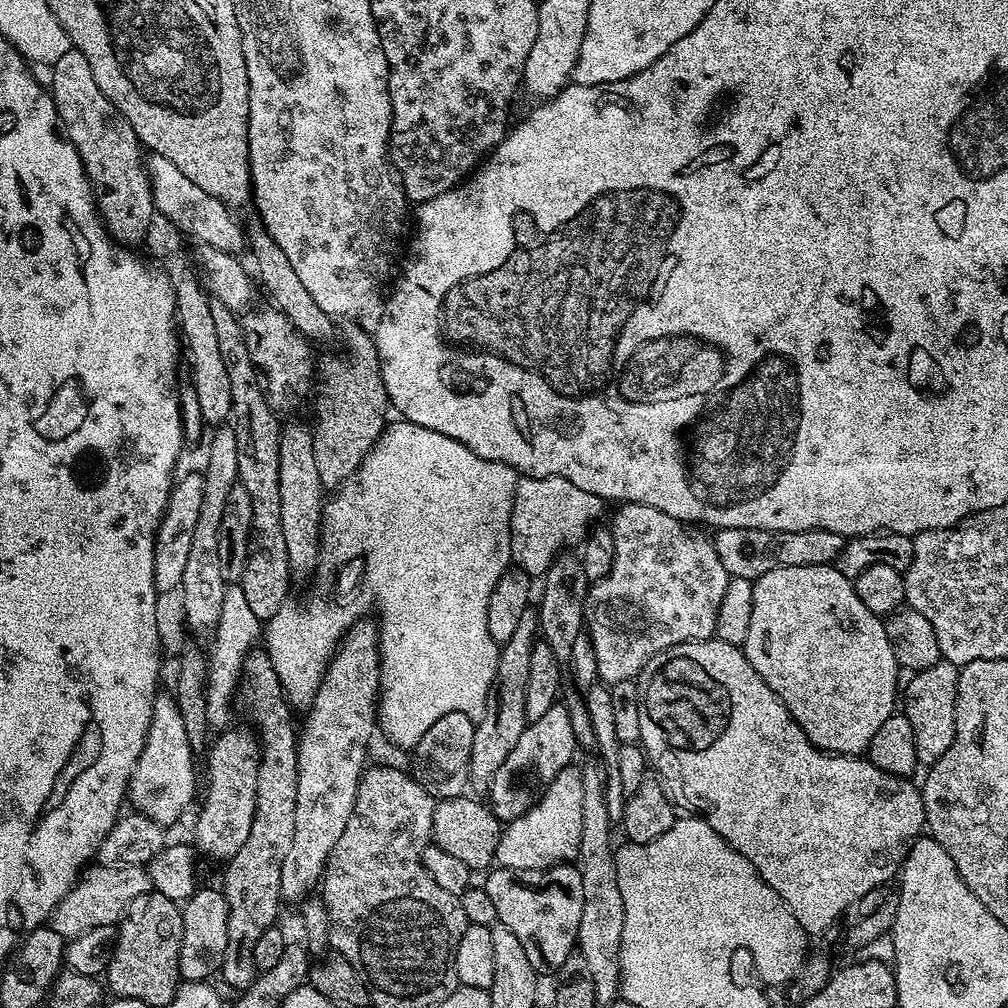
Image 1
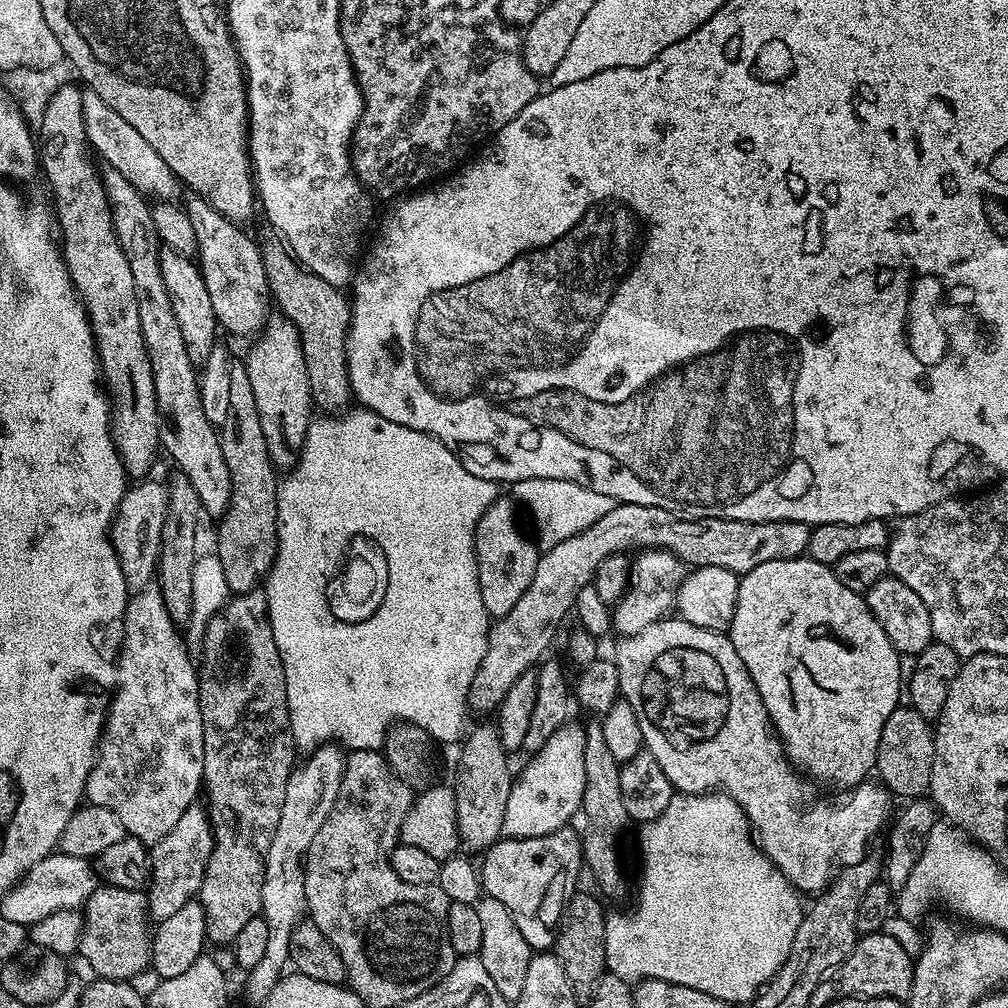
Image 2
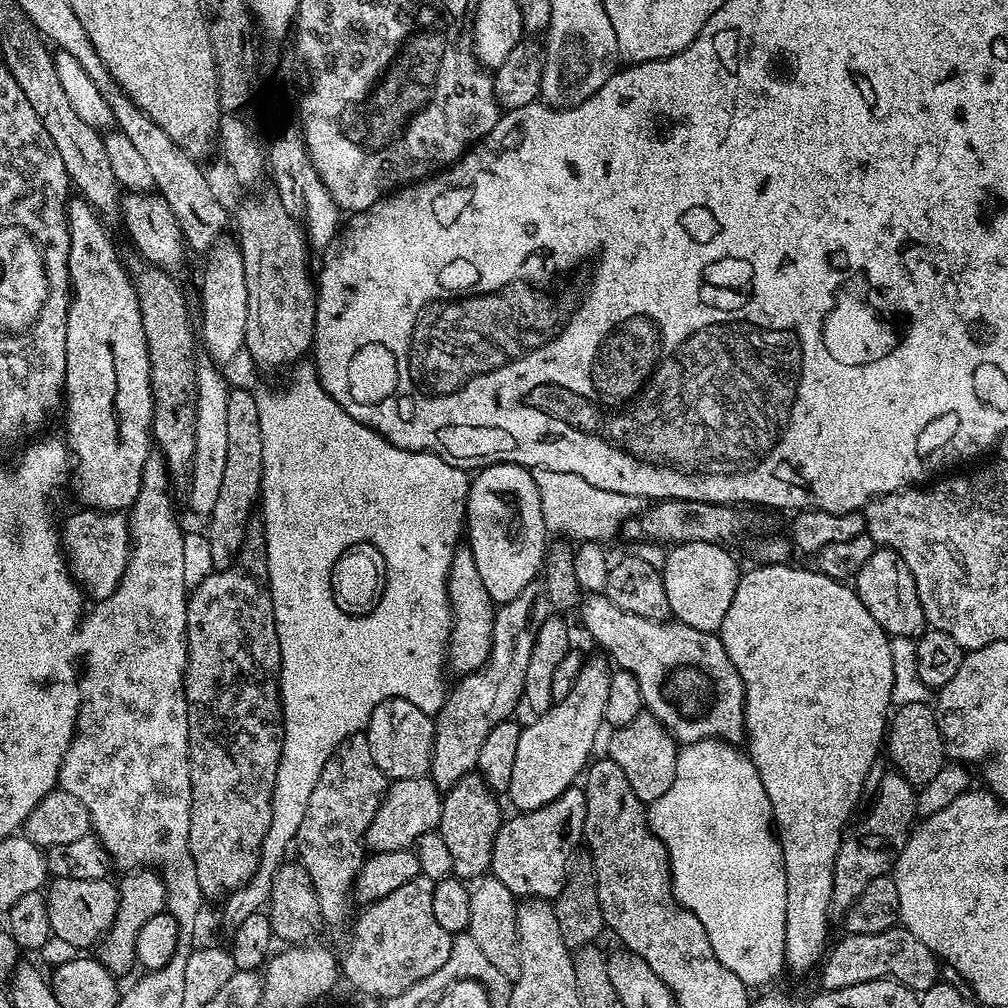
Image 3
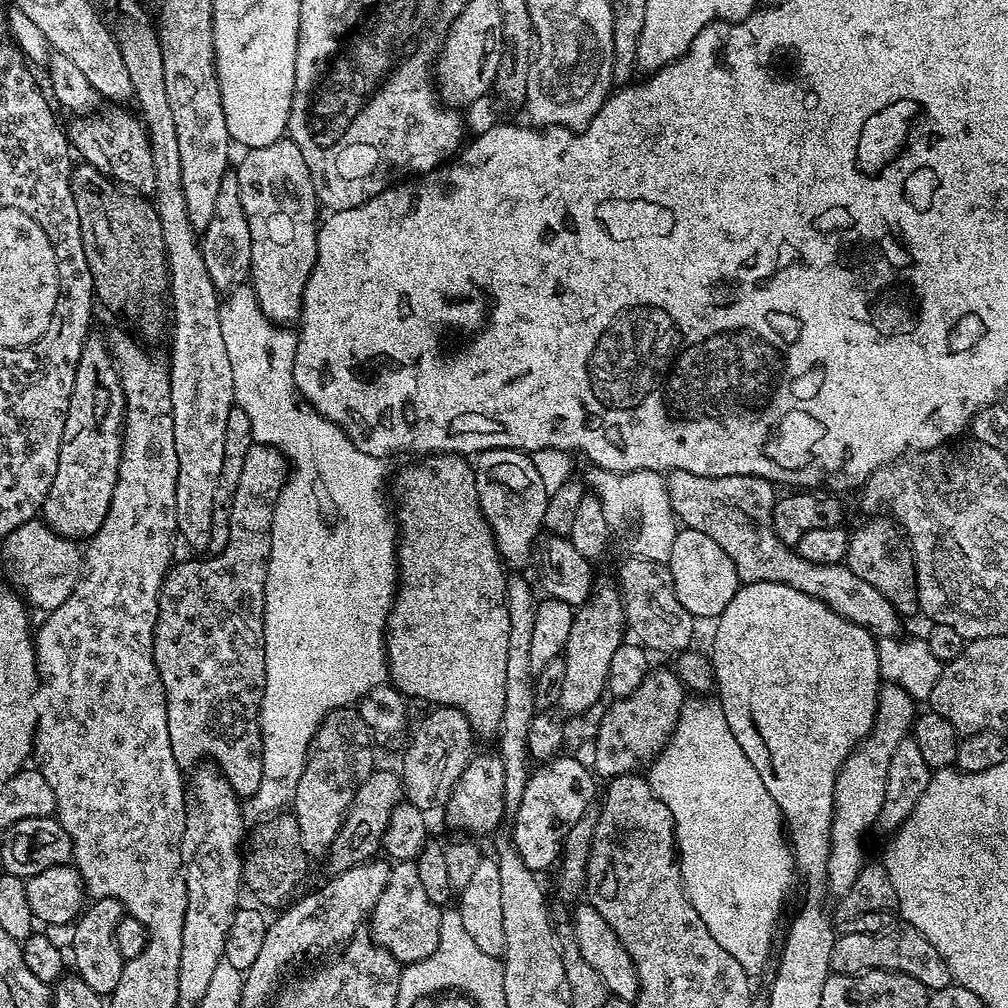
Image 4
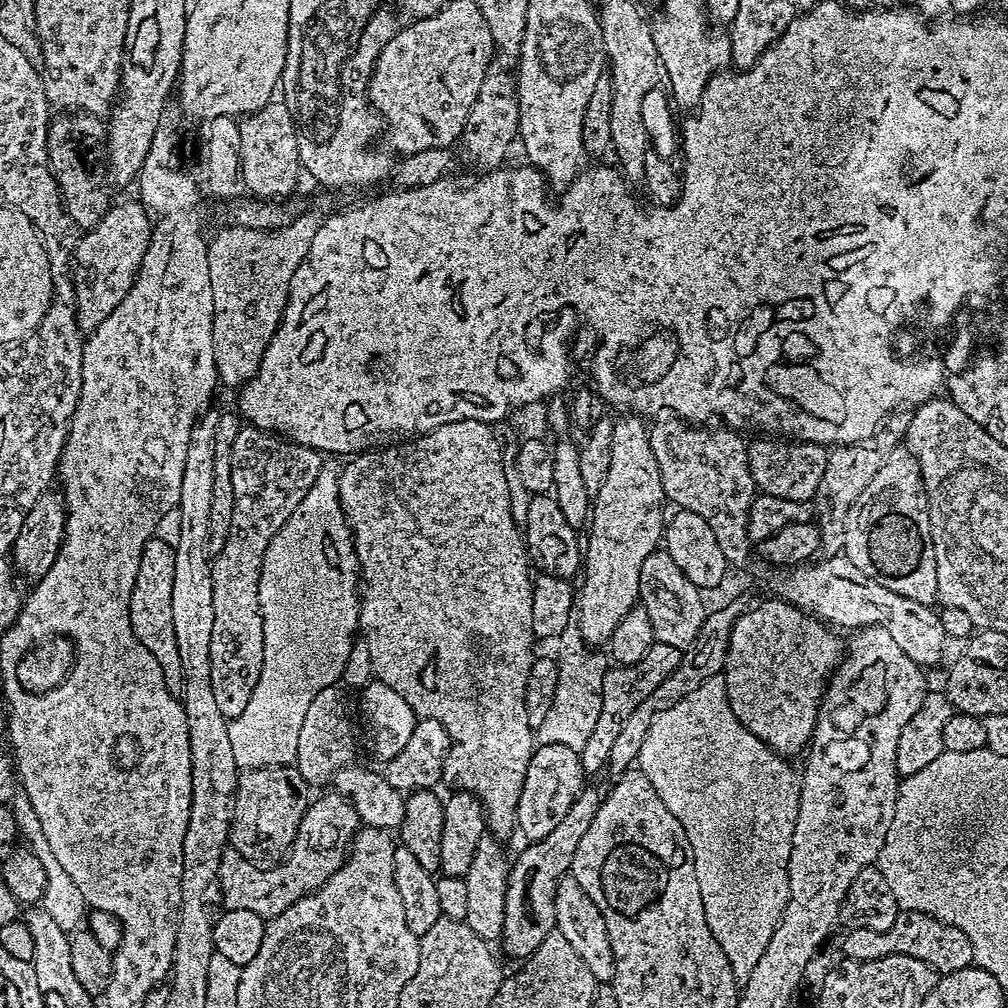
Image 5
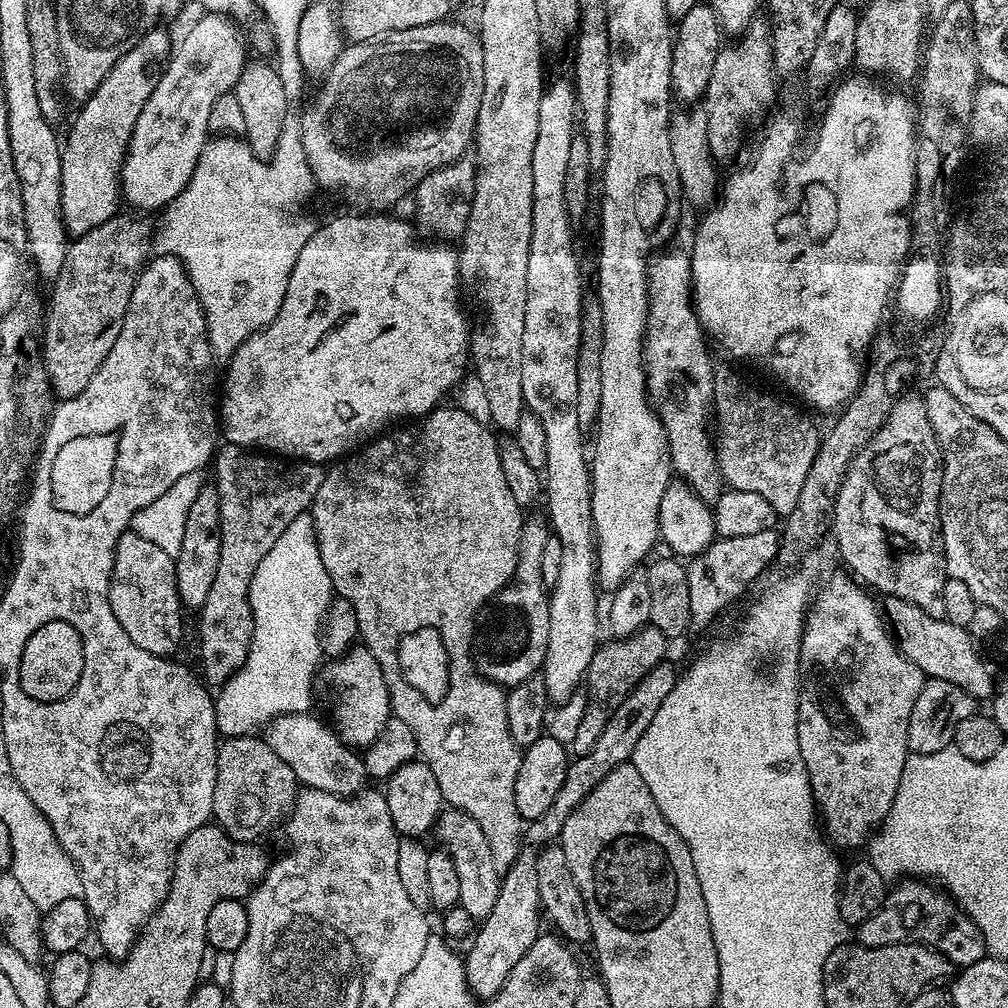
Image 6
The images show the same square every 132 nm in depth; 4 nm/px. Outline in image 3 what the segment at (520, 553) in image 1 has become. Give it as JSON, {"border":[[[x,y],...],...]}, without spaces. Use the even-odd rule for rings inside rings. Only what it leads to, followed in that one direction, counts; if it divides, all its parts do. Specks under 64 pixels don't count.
{"border":[[[535,468],[531,471],[538,486],[542,502],[543,520],[549,533],[563,536],[578,542],[585,540],[606,540],[623,527],[625,520],[643,511],[643,497],[620,494],[618,491],[603,490],[592,486],[580,475],[566,471],[552,471]]]}

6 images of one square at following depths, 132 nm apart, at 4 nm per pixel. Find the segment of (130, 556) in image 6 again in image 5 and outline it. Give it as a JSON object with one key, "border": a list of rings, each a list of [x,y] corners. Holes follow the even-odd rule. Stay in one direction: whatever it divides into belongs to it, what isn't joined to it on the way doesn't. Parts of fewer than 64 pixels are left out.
{"border":[[[151,539],[146,542],[142,550],[142,558],[138,562],[138,578],[134,578],[134,590],[130,594],[130,626],[158,658],[158,666],[162,666],[162,678],[166,686],[174,694],[184,691],[184,679],[182,678],[182,662],[178,658],[178,646],[174,642],[174,617],[170,614],[170,590],[174,590],[174,554],[173,545],[162,542],[158,539]]]}

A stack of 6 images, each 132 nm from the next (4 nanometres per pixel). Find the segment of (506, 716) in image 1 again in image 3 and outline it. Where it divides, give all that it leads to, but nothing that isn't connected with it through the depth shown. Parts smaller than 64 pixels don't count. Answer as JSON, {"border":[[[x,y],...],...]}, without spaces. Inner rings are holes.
{"border":[[[479,774],[463,776],[454,787],[447,789],[442,796],[444,805],[438,829],[442,842],[446,842],[452,859],[452,871],[465,882],[483,877],[492,866],[494,838],[502,823],[497,793],[488,787]]]}

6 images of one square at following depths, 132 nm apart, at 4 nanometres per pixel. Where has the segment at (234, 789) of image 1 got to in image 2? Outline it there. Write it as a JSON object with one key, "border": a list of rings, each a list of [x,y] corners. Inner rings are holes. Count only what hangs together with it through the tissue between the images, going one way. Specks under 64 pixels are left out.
{"border":[[[203,803],[190,805],[186,814],[178,818],[174,830],[158,843],[151,845],[148,860],[152,863],[152,883],[146,889],[148,915],[159,922],[171,918],[186,902],[200,895],[202,878],[212,853],[212,823],[208,820],[208,809]]]}

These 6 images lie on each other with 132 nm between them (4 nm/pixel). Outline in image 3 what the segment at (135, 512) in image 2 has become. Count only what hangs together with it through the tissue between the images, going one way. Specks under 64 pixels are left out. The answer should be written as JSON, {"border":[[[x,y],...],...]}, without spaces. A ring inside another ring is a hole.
{"border":[[[79,511],[65,520],[63,517],[62,547],[72,577],[93,601],[99,602],[114,594],[128,565],[128,518],[124,512]]]}

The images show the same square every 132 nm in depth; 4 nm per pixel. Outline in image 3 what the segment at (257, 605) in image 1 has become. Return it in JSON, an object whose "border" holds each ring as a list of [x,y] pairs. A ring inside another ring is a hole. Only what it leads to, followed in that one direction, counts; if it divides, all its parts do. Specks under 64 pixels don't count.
{"border":[[[233,387],[226,402],[226,471],[222,477],[218,498],[214,502],[212,515],[206,520],[206,535],[213,569],[228,568],[236,562],[244,535],[253,519],[252,507],[255,504],[257,507],[262,496],[260,483],[263,465],[262,426],[258,426],[256,392]]]}

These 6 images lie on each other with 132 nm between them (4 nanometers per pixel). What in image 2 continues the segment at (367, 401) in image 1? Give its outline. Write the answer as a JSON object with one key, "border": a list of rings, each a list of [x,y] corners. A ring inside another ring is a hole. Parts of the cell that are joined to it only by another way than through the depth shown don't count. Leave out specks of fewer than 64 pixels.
{"border":[[[268,234],[262,240],[260,257],[271,299],[280,306],[279,311],[294,322],[300,335],[313,405],[324,414],[335,413],[335,408],[347,409],[354,400],[348,373],[348,327],[352,321],[349,297],[330,282],[322,282],[322,278],[306,271],[275,234]]]}

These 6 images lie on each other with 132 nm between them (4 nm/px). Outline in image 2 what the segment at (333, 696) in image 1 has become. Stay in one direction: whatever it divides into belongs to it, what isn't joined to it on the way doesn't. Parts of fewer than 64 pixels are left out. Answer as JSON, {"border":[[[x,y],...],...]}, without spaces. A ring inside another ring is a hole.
{"border":[[[339,743],[323,744],[307,753],[293,767],[286,782],[286,798],[282,798],[282,818],[278,818],[278,830],[274,830],[274,838],[270,838],[270,850],[266,854],[262,882],[260,911],[266,922],[270,943],[267,944],[266,955],[259,960],[258,966],[254,966],[247,973],[248,996],[253,1000],[253,1005],[266,1002],[270,990],[274,990],[274,986],[289,967],[291,935],[294,934],[296,926],[305,919],[308,907],[308,884],[304,881],[308,851],[315,840],[321,839],[328,817],[336,809],[336,802],[342,795],[340,784],[344,780],[345,759],[345,749]]]}

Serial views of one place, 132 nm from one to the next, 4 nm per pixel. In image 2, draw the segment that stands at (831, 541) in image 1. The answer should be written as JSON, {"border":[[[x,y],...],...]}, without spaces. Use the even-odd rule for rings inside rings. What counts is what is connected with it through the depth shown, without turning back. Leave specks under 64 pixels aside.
{"border":[[[616,503],[613,510],[603,515],[592,526],[574,534],[572,538],[554,545],[541,555],[538,566],[534,570],[534,578],[530,586],[518,598],[514,610],[510,614],[499,617],[488,629],[488,649],[482,658],[482,666],[478,666],[478,674],[474,676],[474,682],[468,695],[468,703],[471,711],[495,713],[503,702],[506,692],[510,690],[514,682],[526,674],[528,669],[535,669],[545,659],[548,647],[564,620],[564,615],[571,613],[576,607],[578,590],[589,587],[595,578],[598,566],[611,555],[631,553],[633,550],[646,548],[664,548],[673,552],[685,565],[701,568],[702,566],[722,566],[726,570],[743,574],[754,570],[754,566],[762,566],[762,562],[774,562],[775,560],[798,560],[807,553],[808,543],[812,528],[802,522],[790,522],[779,520],[778,522],[738,522],[726,518],[695,518],[670,510],[662,510],[658,506],[638,506],[637,504]]]}

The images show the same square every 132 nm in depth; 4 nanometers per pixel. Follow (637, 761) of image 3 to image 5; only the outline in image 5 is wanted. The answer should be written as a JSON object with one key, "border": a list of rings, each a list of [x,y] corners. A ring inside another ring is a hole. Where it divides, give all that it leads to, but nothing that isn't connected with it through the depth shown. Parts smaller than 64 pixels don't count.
{"border":[[[654,643],[650,646],[650,650],[646,650],[646,658],[642,658],[642,662],[634,662],[630,666],[609,667],[602,682],[602,710],[598,722],[595,723],[586,746],[583,746],[579,752],[585,773],[604,772],[607,769],[610,750],[613,749],[614,741],[622,731],[622,724],[638,707],[638,702],[642,702],[642,698],[649,696],[654,686],[658,686],[658,682],[670,678],[670,674],[678,670],[681,655],[681,649]]]}

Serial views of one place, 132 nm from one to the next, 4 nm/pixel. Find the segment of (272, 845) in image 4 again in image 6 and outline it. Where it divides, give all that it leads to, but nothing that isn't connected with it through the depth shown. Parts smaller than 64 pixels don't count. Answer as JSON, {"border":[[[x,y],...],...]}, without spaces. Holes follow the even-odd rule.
{"border":[[[249,734],[223,739],[217,747],[213,817],[233,840],[251,843],[277,826],[291,812],[300,783],[288,763],[283,762],[263,737]]]}

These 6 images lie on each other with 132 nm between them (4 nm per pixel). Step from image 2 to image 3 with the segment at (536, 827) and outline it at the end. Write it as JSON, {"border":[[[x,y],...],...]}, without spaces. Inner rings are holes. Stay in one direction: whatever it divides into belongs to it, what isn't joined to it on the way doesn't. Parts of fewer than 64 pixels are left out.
{"border":[[[585,659],[570,694],[566,694],[564,700],[553,703],[549,712],[539,713],[533,724],[525,723],[521,727],[514,771],[510,773],[510,786],[506,793],[517,813],[533,812],[554,802],[558,794],[579,781],[576,780],[579,776],[581,779],[593,759],[592,747],[604,724],[606,698],[610,695],[613,674],[609,661],[604,660]]]}

